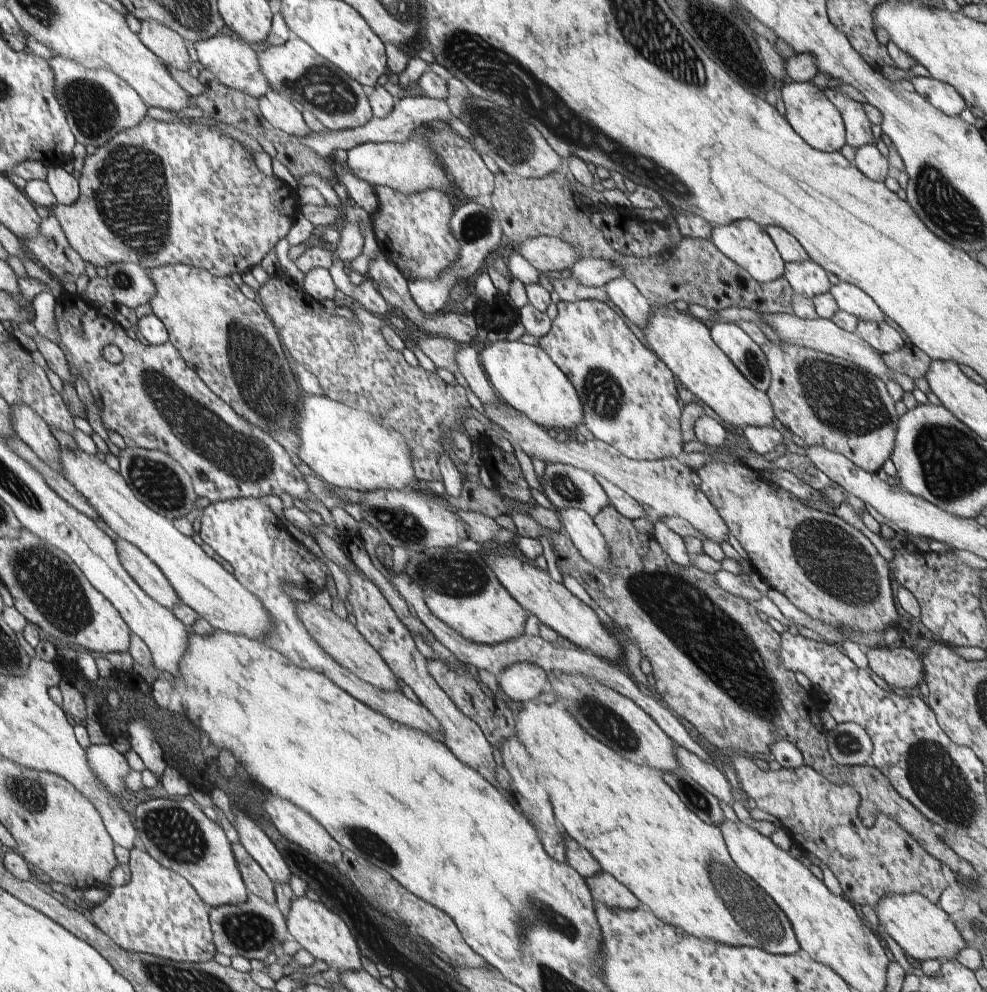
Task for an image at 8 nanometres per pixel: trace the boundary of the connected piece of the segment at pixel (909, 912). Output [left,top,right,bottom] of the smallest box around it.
[875,893,968,963]

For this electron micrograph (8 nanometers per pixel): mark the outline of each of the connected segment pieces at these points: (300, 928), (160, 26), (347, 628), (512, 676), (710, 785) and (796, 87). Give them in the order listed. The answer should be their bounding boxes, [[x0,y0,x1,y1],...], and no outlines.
[[286,897,360,971],[140,19,190,71],[296,601,400,691],[498,663,549,701],[677,747,735,807],[780,80,847,153]]

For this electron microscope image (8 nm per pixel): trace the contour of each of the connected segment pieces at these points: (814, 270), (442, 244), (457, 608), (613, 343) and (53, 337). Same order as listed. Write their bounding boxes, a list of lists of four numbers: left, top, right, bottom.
[[784,259,832,299],[371,187,461,281],[404,549,527,645],[539,299,684,460],[31,289,60,345]]

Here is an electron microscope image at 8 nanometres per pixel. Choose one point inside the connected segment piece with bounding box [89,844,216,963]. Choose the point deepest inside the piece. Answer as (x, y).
(158, 912)

